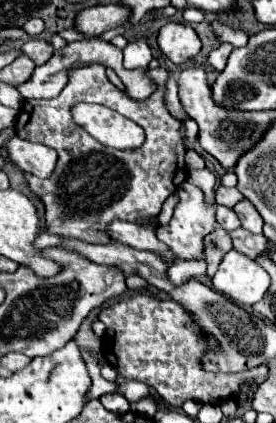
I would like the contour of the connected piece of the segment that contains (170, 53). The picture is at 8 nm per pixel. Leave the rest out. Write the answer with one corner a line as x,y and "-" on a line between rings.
165,24
157,36
161,52
175,64
191,60
201,50
201,40
189,24

